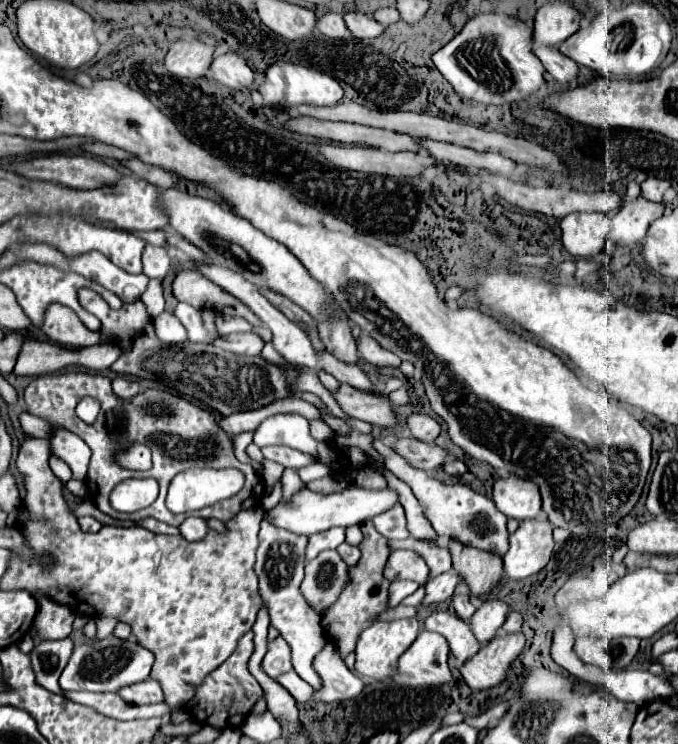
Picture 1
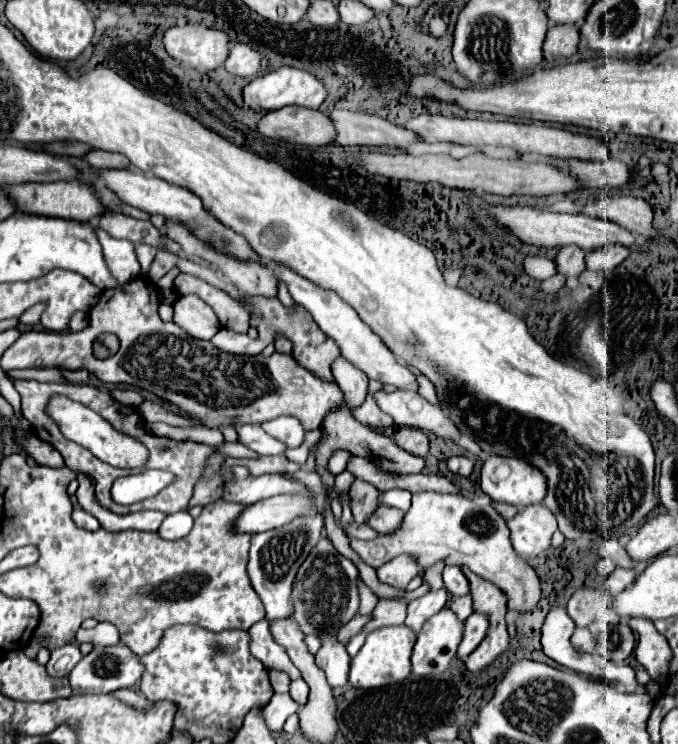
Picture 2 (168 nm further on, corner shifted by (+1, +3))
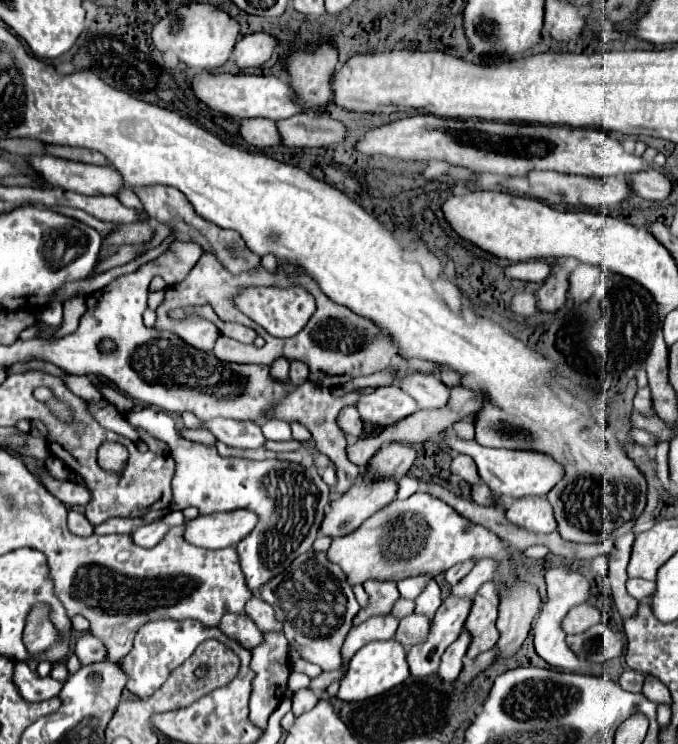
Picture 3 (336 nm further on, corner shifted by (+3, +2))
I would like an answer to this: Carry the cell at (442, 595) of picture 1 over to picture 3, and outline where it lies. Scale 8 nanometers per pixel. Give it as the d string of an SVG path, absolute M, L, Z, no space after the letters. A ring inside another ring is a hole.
M410 614L404 620L400 620L400 626L394 634L394 640L398 640L404 648L412 648L414 644L422 644L428 638L430 620L420 614Z

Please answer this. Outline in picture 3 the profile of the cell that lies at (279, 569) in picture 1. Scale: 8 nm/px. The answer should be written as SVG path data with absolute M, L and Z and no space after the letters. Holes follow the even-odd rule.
M154 408L130 412L128 422L132 426L148 430L152 436L164 440L170 448L170 456L176 462L170 510L184 510L188 506L194 506L200 510L200 514L212 514L244 508L252 510L258 516L258 524L254 526L250 536L236 544L246 584L254 596L258 596L258 588L262 588L262 584L266 584L270 576L284 572L296 556L312 548L322 524L324 506L330 500L330 490L310 462L294 464L274 458L224 458L216 452L214 446L190 442L178 436L174 420L166 412Z

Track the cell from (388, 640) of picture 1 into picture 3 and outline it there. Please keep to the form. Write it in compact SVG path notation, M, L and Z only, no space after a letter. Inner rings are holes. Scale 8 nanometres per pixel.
M396 640L370 642L364 648L360 648L350 660L350 668L346 676L340 680L338 698L342 702L362 702L392 690L394 686L402 684L408 676L410 676L410 670L406 662L406 650L402 650L402 644L398 644Z

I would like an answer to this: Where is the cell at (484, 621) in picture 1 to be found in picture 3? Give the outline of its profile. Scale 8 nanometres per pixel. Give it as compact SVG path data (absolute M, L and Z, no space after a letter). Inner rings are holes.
M462 632L458 636L458 640L454 644L450 644L450 648L446 648L446 652L442 654L438 672L436 672L442 682L454 682L458 678L458 674L462 670L462 658L464 658L468 646L470 646L470 634Z

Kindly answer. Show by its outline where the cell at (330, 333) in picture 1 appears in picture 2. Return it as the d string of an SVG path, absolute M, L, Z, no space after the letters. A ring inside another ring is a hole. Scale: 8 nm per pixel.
M338 355L332 363L332 375L338 387L344 391L344 397L348 399L348 407L360 405L368 395L368 377L352 365L346 357Z

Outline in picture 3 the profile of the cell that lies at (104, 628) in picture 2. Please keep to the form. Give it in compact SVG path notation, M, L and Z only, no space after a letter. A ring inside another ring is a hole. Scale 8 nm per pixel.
M84 634L82 638L78 638L74 654L78 656L82 666L88 666L94 662L102 662L106 658L106 648L94 634Z

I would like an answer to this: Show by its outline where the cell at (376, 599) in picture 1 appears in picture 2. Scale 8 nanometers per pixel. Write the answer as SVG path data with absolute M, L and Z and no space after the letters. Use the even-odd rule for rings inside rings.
M360 479L354 481L354 485L350 487L350 495L352 495L352 515L354 521L358 525L366 525L368 519L374 515L376 507L378 507L378 497L380 491L376 491L376 487L372 487L370 483L364 483Z

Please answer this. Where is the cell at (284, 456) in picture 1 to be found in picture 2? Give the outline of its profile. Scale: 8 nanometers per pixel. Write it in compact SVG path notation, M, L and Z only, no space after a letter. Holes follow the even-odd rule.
M240 425L236 431L238 431L238 441L260 455L284 455L286 453L286 443L272 439L268 433L262 431L260 425Z

